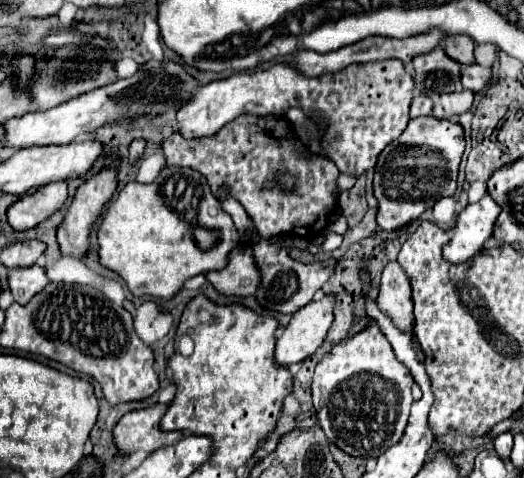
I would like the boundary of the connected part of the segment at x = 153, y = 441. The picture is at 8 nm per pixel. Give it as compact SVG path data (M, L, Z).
M154 404L144 410L126 414L114 428L114 444L122 454L136 450L154 452L162 446L170 446L182 440L182 432L162 432L160 420L166 412L164 404Z

